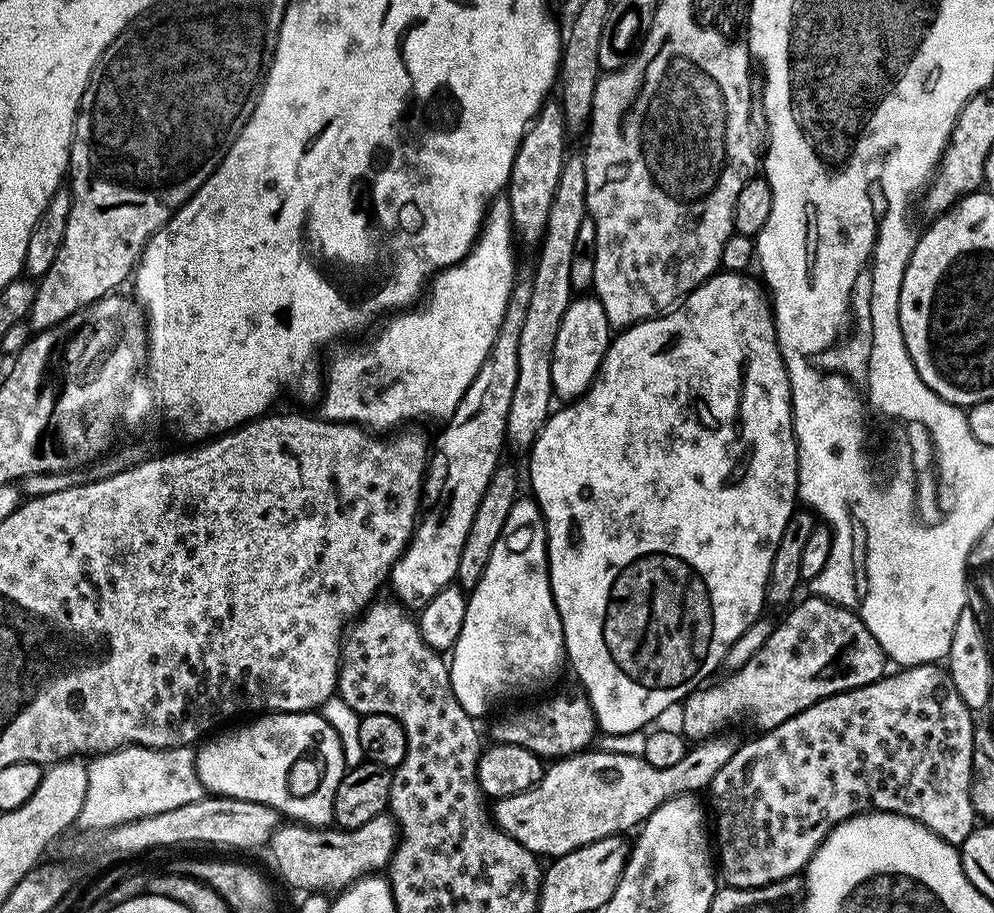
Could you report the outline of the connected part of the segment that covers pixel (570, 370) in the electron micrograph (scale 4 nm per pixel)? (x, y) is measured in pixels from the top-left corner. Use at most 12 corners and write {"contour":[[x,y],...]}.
{"contour":[[595,295],[562,314],[550,378],[571,402],[594,382],[610,343]]}

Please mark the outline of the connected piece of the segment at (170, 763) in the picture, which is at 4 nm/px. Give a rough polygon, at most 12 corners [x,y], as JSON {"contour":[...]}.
{"contour":[[196,752],[87,761],[75,827],[101,832],[204,799]]}

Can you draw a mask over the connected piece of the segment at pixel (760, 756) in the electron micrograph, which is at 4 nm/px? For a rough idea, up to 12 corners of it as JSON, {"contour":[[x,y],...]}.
{"contour":[[939,663],[822,698],[707,795],[718,876],[807,869],[862,812],[959,846],[973,709]]}

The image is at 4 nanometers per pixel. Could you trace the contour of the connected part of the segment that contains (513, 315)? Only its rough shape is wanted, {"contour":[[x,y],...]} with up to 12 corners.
{"contour":[[531,279],[441,427],[444,485],[390,573],[424,608],[455,581],[506,448]]}

